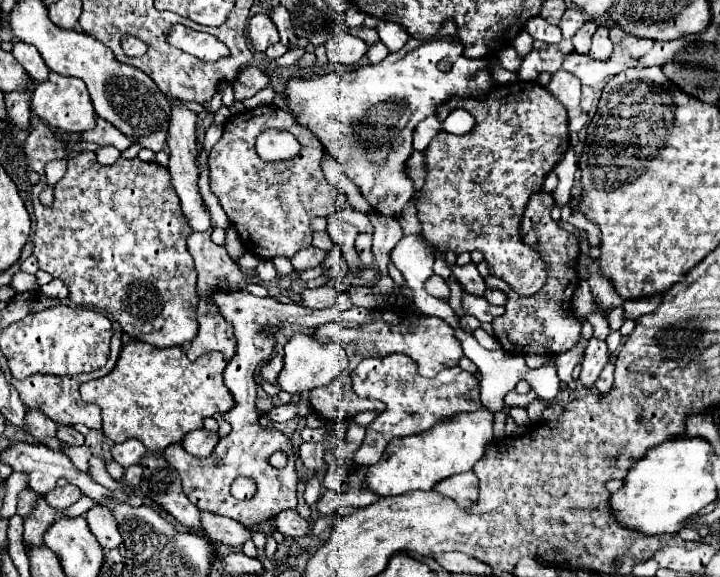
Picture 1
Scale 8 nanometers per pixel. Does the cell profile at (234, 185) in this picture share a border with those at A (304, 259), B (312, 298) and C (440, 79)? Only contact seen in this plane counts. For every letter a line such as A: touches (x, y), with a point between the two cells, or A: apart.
A: touches (299, 250)
B: apart
C: touches (306, 127)

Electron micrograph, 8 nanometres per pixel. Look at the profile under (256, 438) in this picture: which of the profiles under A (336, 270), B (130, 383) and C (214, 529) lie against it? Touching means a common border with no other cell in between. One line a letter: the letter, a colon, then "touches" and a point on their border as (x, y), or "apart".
A: apart
B: touches (228, 389)
C: touches (225, 516)

